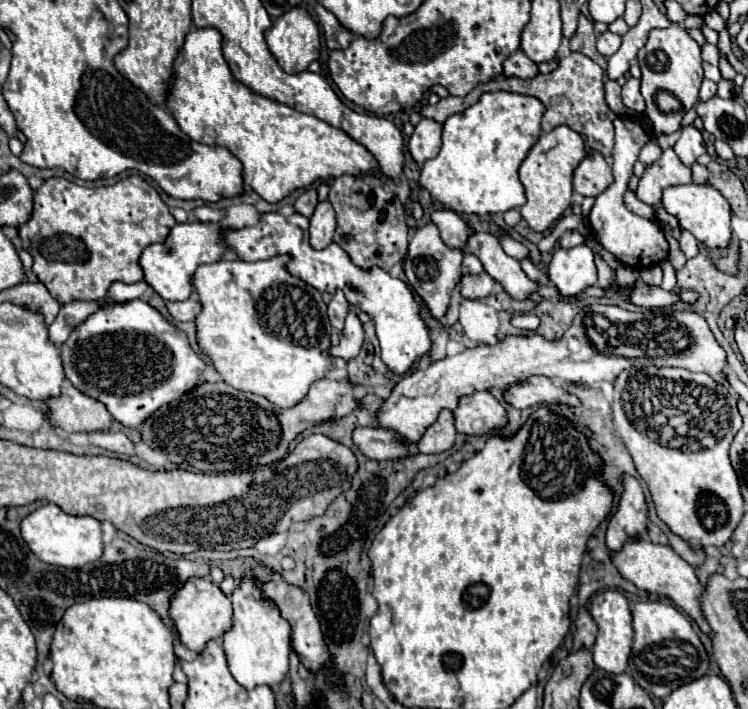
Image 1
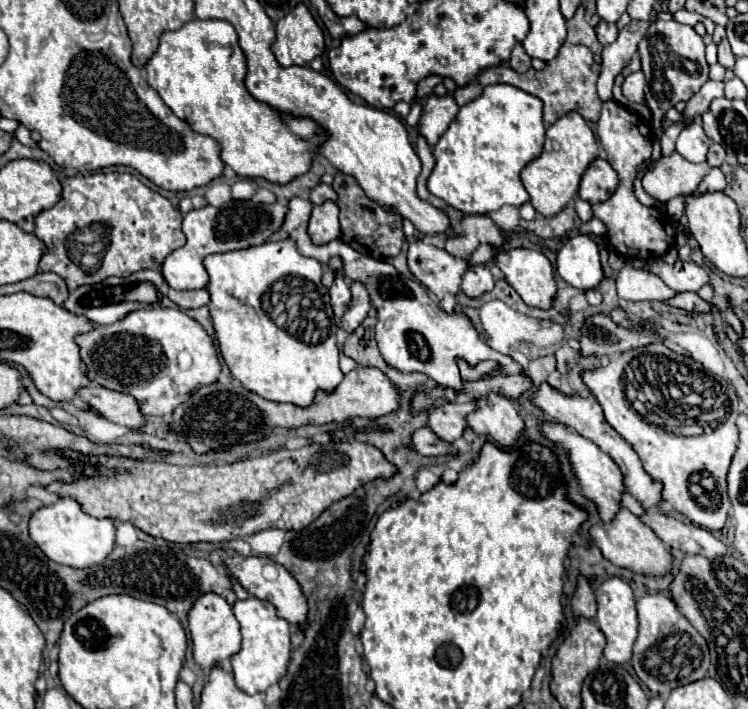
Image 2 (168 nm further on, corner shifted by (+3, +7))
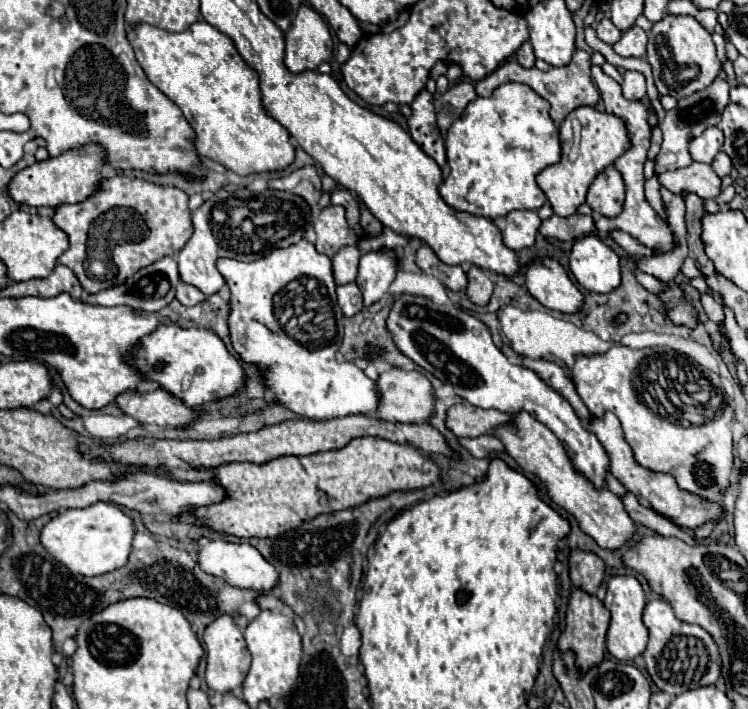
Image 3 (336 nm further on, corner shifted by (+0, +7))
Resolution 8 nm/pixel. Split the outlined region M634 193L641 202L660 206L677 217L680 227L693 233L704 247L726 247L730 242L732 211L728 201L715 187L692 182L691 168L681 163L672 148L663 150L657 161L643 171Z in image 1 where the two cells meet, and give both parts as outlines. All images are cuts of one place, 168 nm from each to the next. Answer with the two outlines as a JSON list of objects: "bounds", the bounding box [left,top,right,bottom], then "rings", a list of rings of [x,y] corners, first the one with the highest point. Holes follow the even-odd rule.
[{"bounds":[635,148,692,206],"rings":[[[671,148],[662,151],[657,161],[653,161],[643,175],[638,178],[635,196],[643,203],[659,206],[663,190],[672,185],[692,182],[691,168],[681,163]]]},{"bounds":[660,182,731,247],"rings":[[[690,182],[666,187],[662,192],[660,207],[669,215],[677,217],[680,227],[687,229],[704,247],[726,247],[731,238],[731,206],[725,197],[708,184]]]}]

